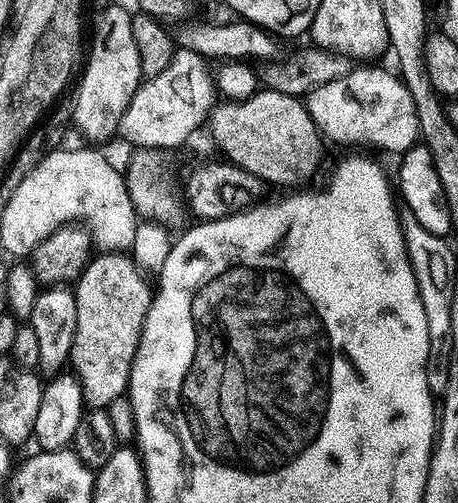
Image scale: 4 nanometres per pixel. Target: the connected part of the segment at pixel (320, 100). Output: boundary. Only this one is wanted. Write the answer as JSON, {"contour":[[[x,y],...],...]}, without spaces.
{"contour":[[[356,67],[349,76],[333,79],[305,100],[309,116],[321,134],[329,141],[343,144],[365,142],[389,152],[404,154],[419,140],[418,118],[415,104],[400,77],[381,68]]]}

